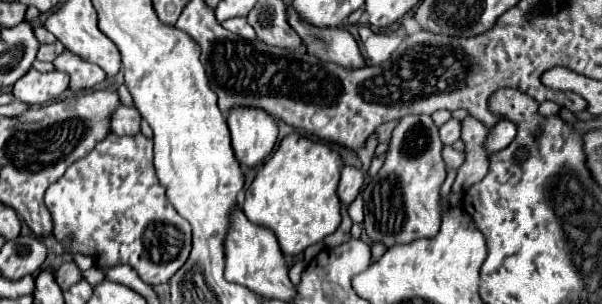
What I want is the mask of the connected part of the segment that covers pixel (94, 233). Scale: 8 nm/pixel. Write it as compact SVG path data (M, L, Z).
M143 133L129 137L107 135L87 157L75 161L59 181L49 185L45 205L53 215L57 241L73 235L73 249L91 257L99 267L131 265L149 285L167 283L191 253L191 225L165 197L165 189L159 185L153 169L153 139Z

